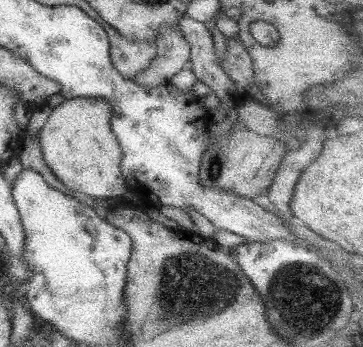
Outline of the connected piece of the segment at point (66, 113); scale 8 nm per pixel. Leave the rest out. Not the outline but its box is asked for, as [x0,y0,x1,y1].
[38,97,127,200]

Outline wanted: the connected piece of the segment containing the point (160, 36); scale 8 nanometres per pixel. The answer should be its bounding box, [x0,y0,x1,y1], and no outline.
[131,22,189,88]

